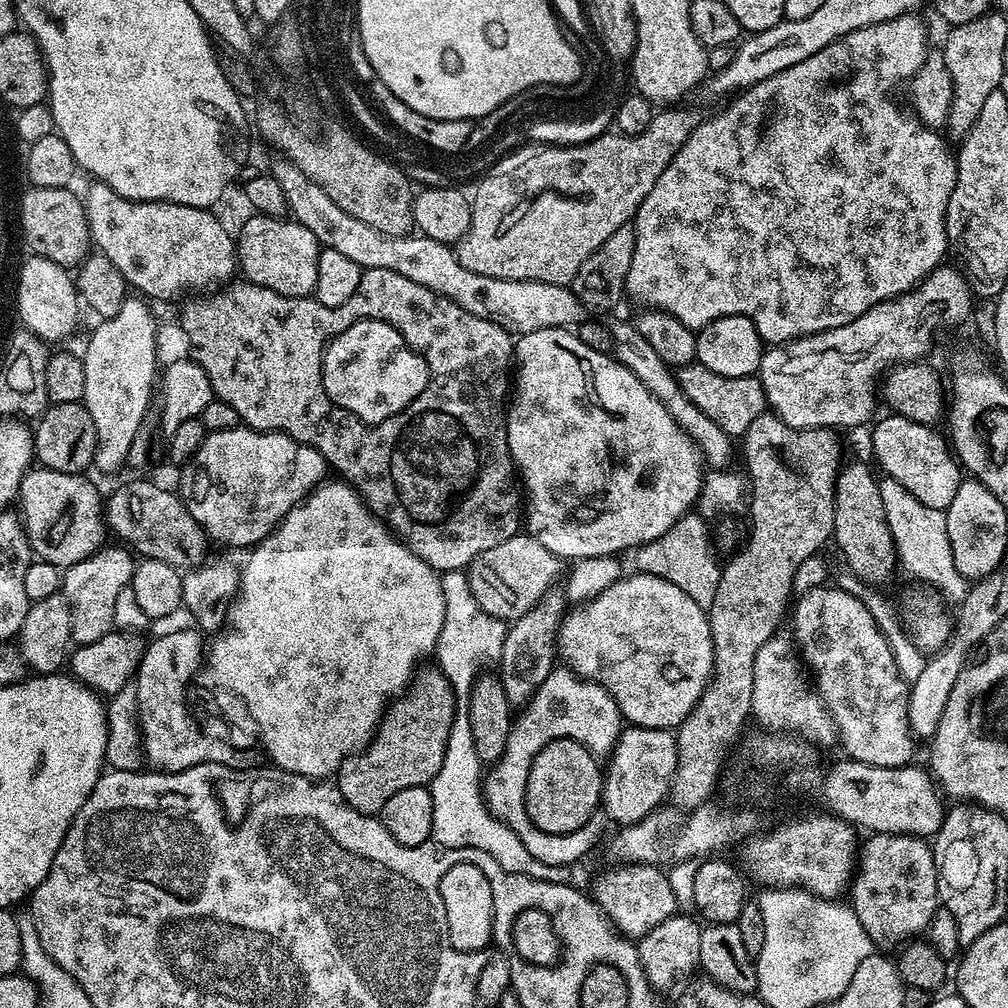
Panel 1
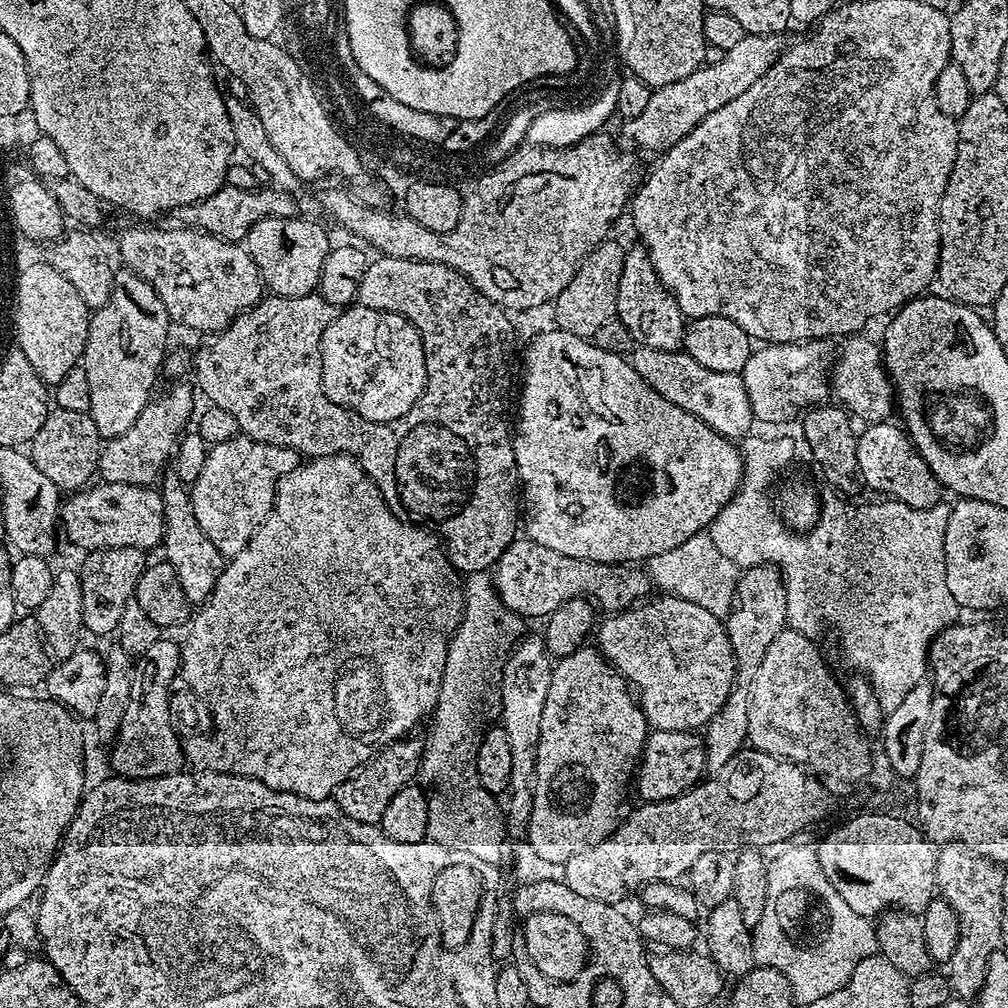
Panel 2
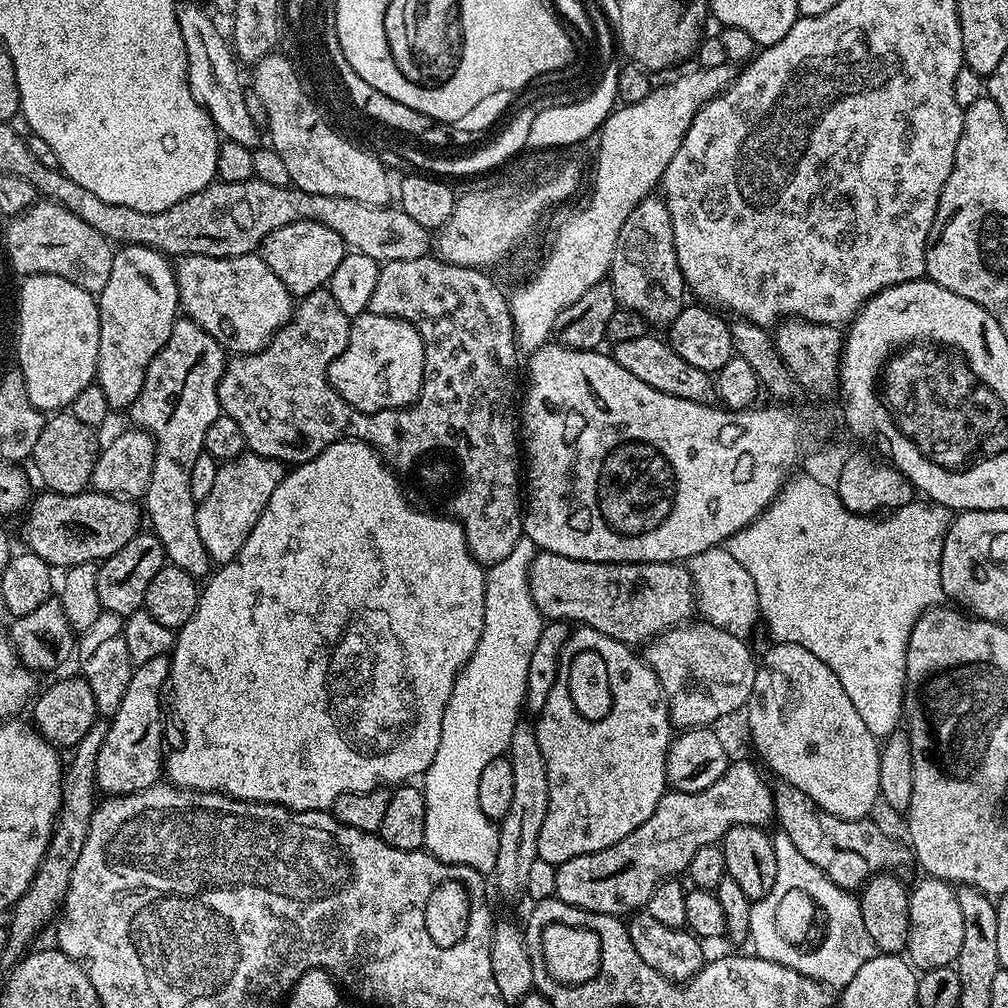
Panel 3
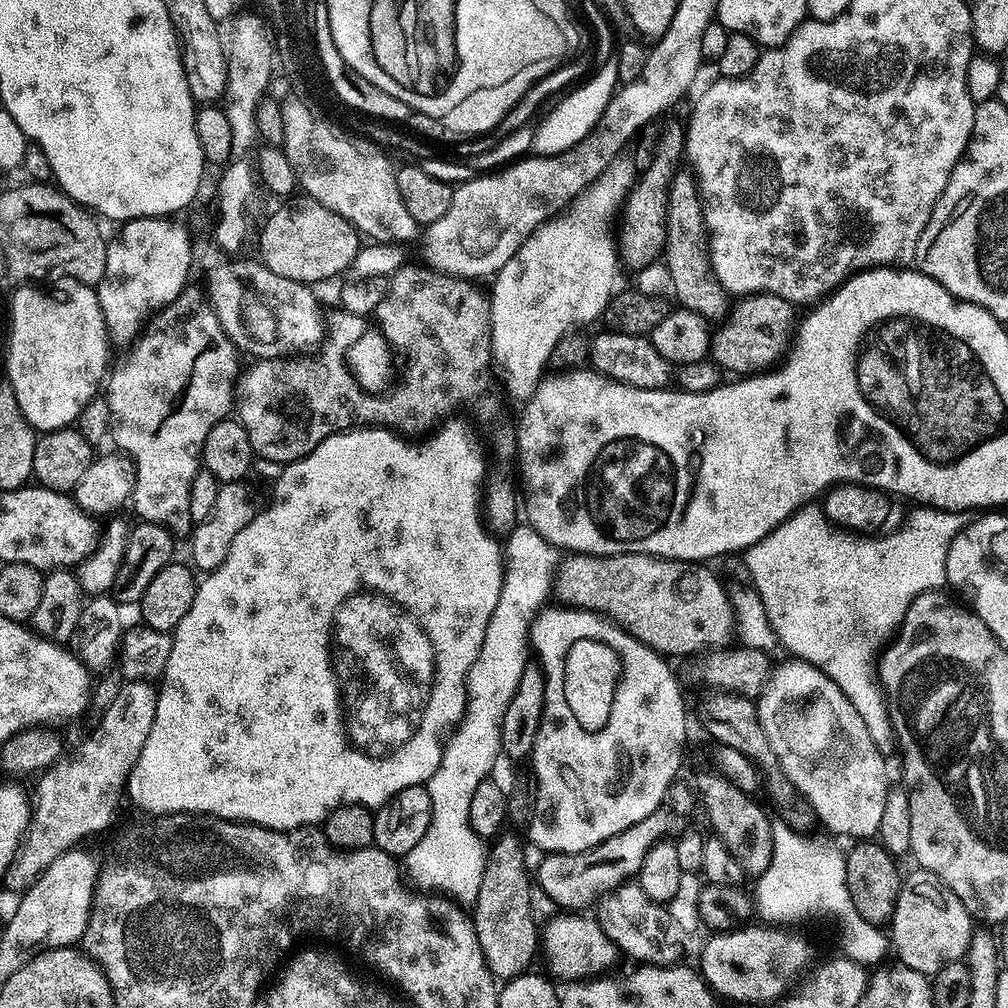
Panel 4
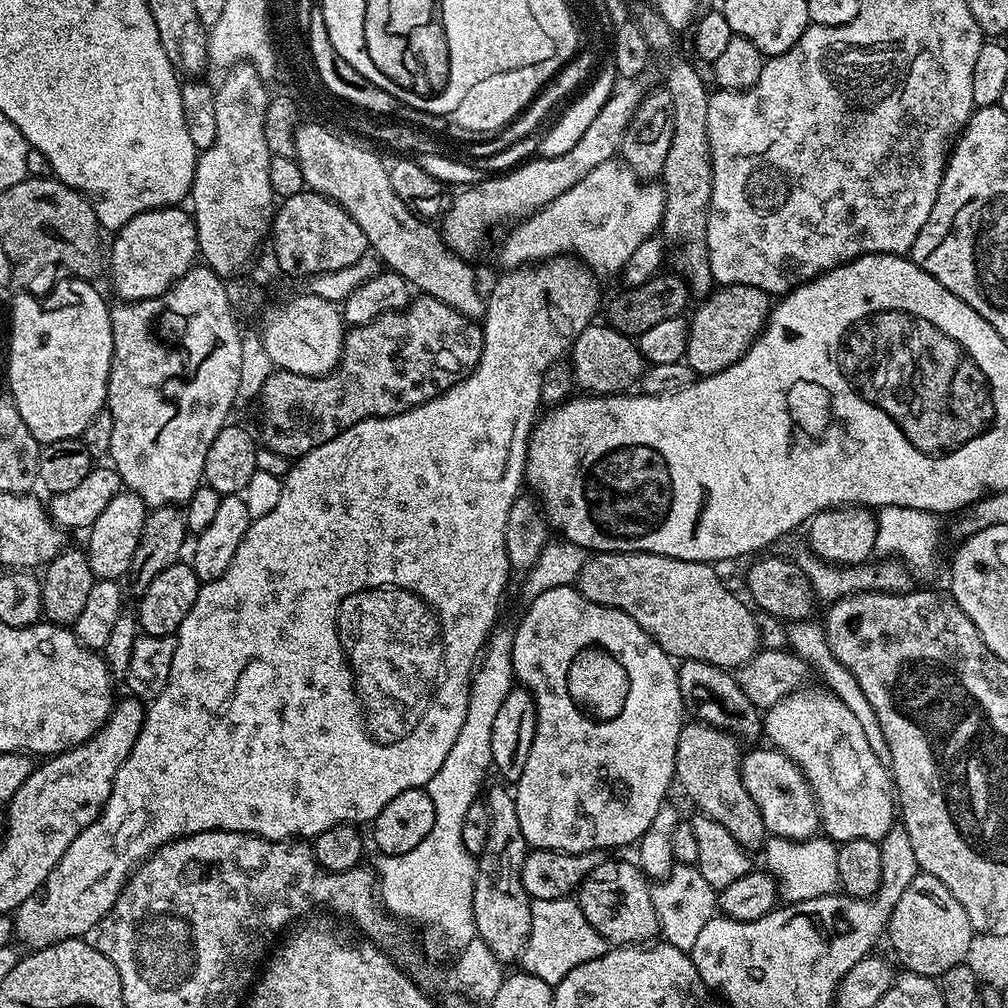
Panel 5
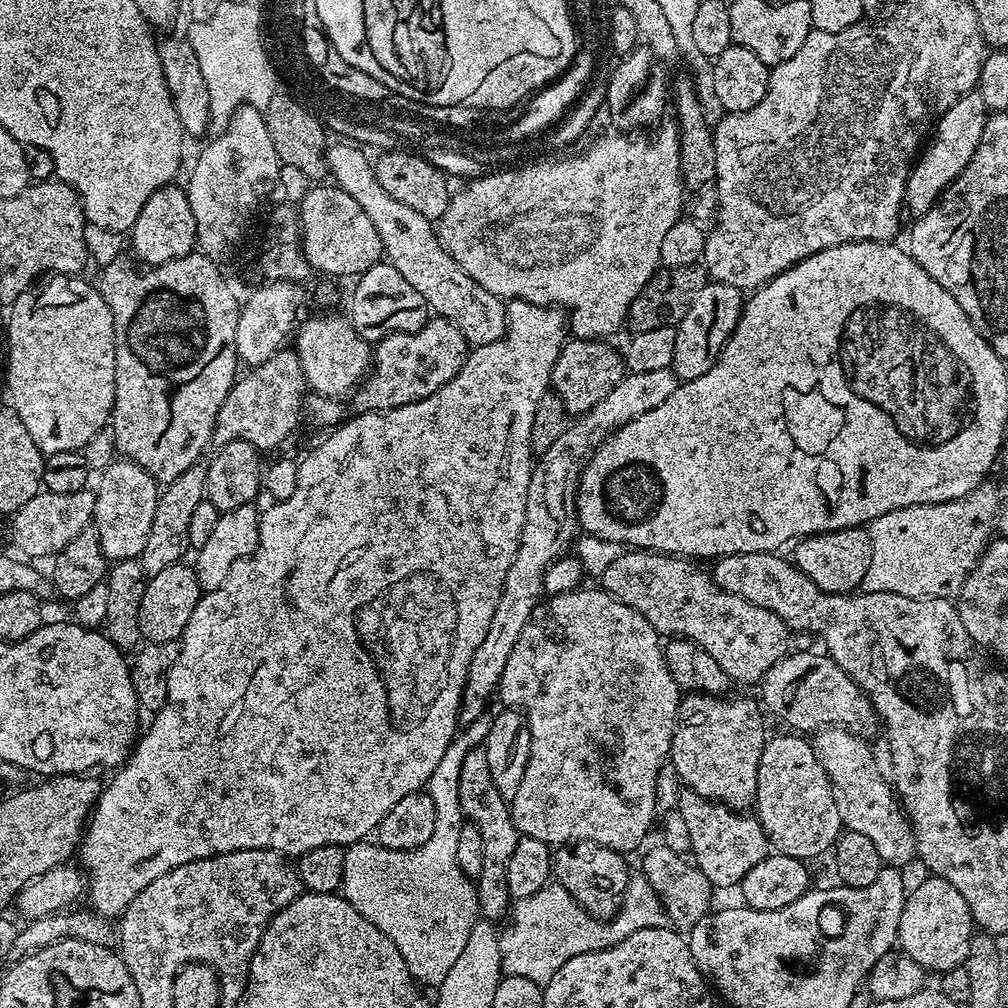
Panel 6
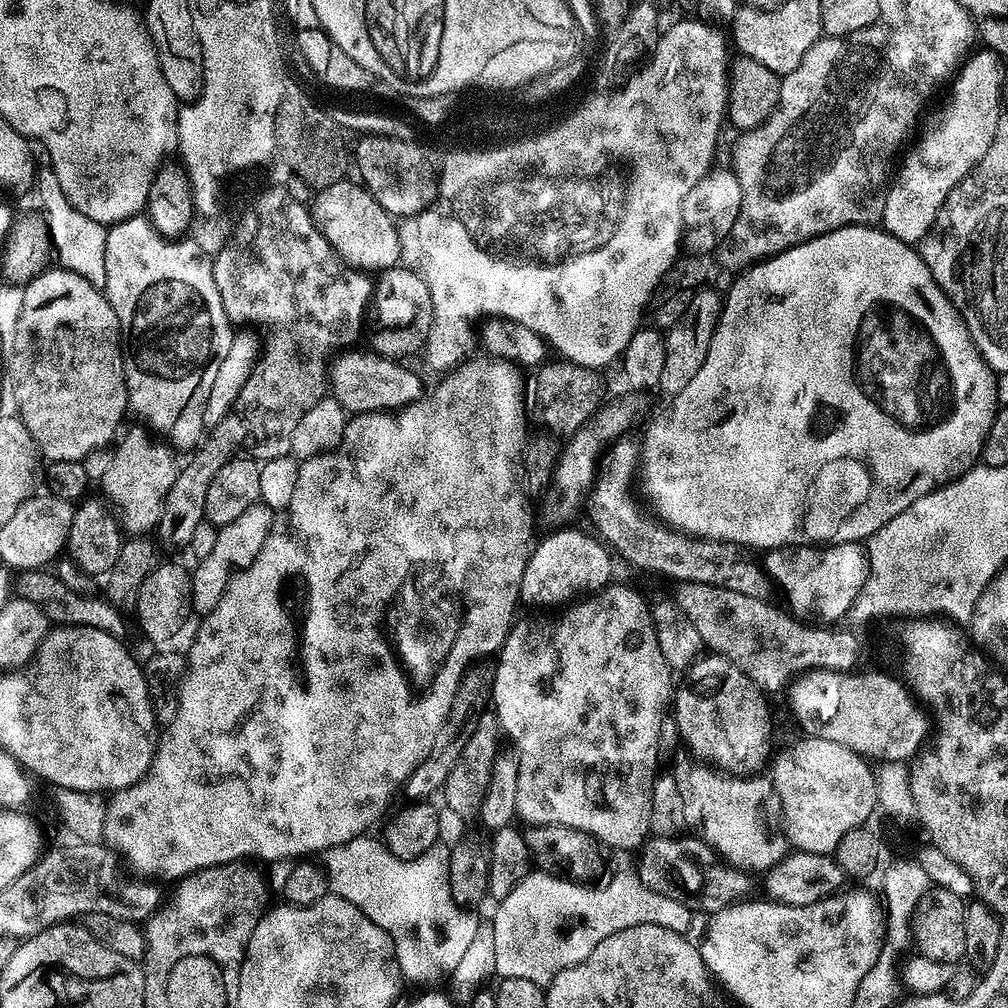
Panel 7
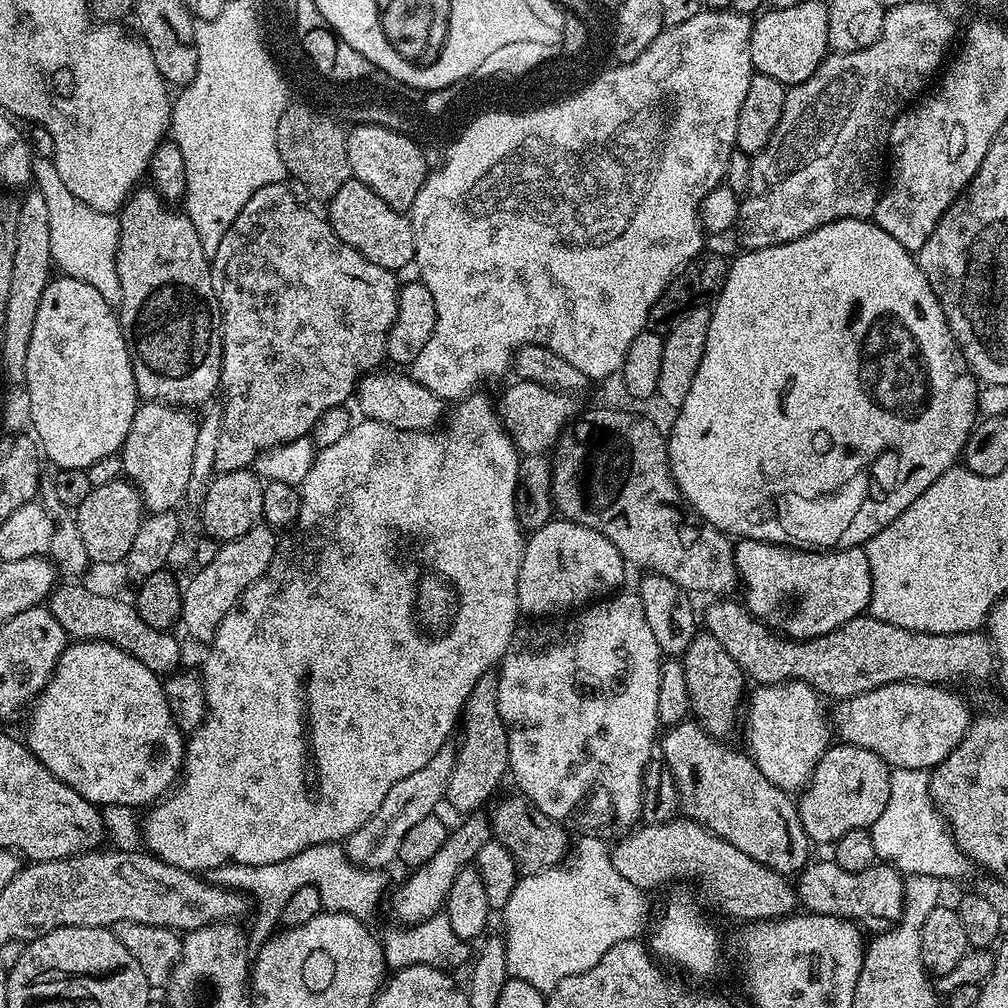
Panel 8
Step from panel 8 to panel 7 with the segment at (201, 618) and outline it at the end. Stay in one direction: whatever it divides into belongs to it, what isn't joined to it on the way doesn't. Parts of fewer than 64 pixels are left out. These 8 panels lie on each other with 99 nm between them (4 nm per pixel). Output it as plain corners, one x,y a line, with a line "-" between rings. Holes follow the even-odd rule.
257,502
250,506
250,510
245,510
239,518
234,518
234,522
226,522
217,527
217,537
211,553
199,561
197,568
191,571
193,613
203,614
218,606
234,570
245,568
258,558
258,550
262,550
262,542
266,542
273,523
273,509
267,508
262,502

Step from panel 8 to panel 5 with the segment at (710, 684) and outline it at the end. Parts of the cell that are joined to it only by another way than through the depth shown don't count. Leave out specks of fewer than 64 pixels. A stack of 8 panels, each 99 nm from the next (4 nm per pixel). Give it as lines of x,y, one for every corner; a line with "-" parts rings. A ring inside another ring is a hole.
699,722
685,723
680,731
678,746
676,747
676,775
677,785
684,787
684,792
697,804
703,815
714,818
742,847
755,850
765,843
766,833
762,814
746,791
740,773
742,759
742,744
731,732
724,732
709,724

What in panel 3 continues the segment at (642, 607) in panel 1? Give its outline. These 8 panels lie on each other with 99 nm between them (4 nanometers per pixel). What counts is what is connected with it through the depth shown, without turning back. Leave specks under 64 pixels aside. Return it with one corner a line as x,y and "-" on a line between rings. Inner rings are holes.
685,622
679,628
671,628
653,640
647,641
642,655
654,670
658,682
664,688
664,699
668,702
668,717
677,729
702,728
715,725
715,720
728,716
745,707
754,690
754,680
758,667
757,657
752,657
748,649
749,641
740,639
726,630
719,629
707,622

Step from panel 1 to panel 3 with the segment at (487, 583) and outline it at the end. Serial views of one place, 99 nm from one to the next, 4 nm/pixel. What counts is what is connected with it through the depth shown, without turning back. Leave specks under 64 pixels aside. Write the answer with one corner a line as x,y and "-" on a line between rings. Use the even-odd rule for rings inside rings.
537,551
528,568
530,594
541,616
549,621
563,620
587,626
629,646
643,645
655,636
679,628
694,616
696,594
691,574
683,563
654,562
653,564
603,564
566,558
562,554

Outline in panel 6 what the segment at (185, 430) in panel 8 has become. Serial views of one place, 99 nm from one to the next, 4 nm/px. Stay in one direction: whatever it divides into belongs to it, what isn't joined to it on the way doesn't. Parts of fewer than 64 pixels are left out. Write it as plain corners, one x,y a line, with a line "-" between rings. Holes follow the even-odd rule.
123,458
111,464
99,480
100,488
95,489
94,527
102,554
109,562
139,561
142,550
146,550
146,538
150,538
150,526
154,526
154,510
161,493
158,482
149,472
142,470
142,466

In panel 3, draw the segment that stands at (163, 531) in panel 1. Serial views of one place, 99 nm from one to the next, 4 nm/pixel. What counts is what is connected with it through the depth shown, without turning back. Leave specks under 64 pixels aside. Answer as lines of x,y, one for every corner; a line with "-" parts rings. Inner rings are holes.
47,490
41,491
41,496
29,503
23,513
24,519
24,540
27,551
38,554
38,558
45,560
56,570
67,570
73,568
75,564
91,564
93,562
103,562
109,560
130,538
134,538
136,533
142,528
142,512
136,508
131,499
123,496
108,496
104,492
95,490
85,490
76,496
67,496

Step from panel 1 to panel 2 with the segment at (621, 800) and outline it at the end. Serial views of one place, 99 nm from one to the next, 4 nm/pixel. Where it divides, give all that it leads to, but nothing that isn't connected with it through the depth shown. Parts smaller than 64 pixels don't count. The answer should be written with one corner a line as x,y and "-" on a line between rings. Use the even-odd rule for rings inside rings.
652,730
648,733
644,753
640,755
639,765
634,773
634,792
644,802
669,800
696,787
701,783
705,772
704,741
696,732

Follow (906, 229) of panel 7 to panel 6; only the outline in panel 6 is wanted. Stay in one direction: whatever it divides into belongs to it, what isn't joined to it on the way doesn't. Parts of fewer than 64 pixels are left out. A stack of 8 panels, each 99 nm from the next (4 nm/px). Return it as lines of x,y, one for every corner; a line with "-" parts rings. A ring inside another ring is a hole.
973,90
938,117
926,147
912,165
904,191
904,207
909,213
913,212
913,217
925,216
931,208
935,208
940,195
955,182
962,170
966,170
970,158
974,158
974,150
978,150
978,142
982,142
982,126
986,126
989,115
979,91

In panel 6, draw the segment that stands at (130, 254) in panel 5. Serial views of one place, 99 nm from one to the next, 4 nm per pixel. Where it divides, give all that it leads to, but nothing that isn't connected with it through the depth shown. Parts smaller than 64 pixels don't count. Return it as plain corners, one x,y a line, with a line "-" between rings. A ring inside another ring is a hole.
171,183
164,188
154,190
154,194
150,194
150,198
146,198
146,206
142,206
142,210
130,230
133,252
131,255
141,265
165,264
174,258
190,255
197,247
194,210
190,210
187,191
183,187
176,187
175,183

